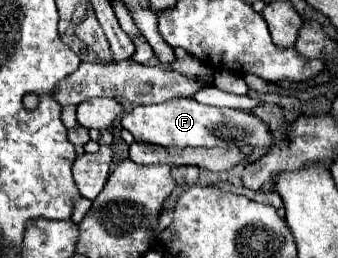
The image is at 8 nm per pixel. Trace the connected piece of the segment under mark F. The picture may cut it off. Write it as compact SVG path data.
M174 98L168 102L160 102L160 104L150 104L150 106L136 106L132 112L122 116L122 128L126 128L136 142L148 142L148 144L156 144L156 146L166 146L166 148L186 148L186 146L204 146L204 148L214 148L214 146L222 146L222 148L230 148L230 146L246 146L250 144L252 148L270 148L274 142L274 136L270 132L270 128L256 118L250 112L242 112L242 110L232 110L232 108L218 108L218 106L206 106L196 102L194 98Z

